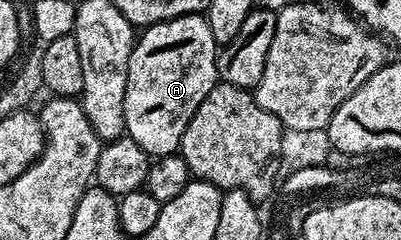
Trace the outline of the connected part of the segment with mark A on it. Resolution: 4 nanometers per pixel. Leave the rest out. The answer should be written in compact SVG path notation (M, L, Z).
M206 16L175 17L171 21L158 21L155 25L146 26L138 34L135 50L129 59L129 75L123 100L126 136L132 137L152 158L178 154L181 135L185 135L189 119L193 119L197 107L201 107L205 95L213 91L218 81L217 46L213 31L209 31Z

